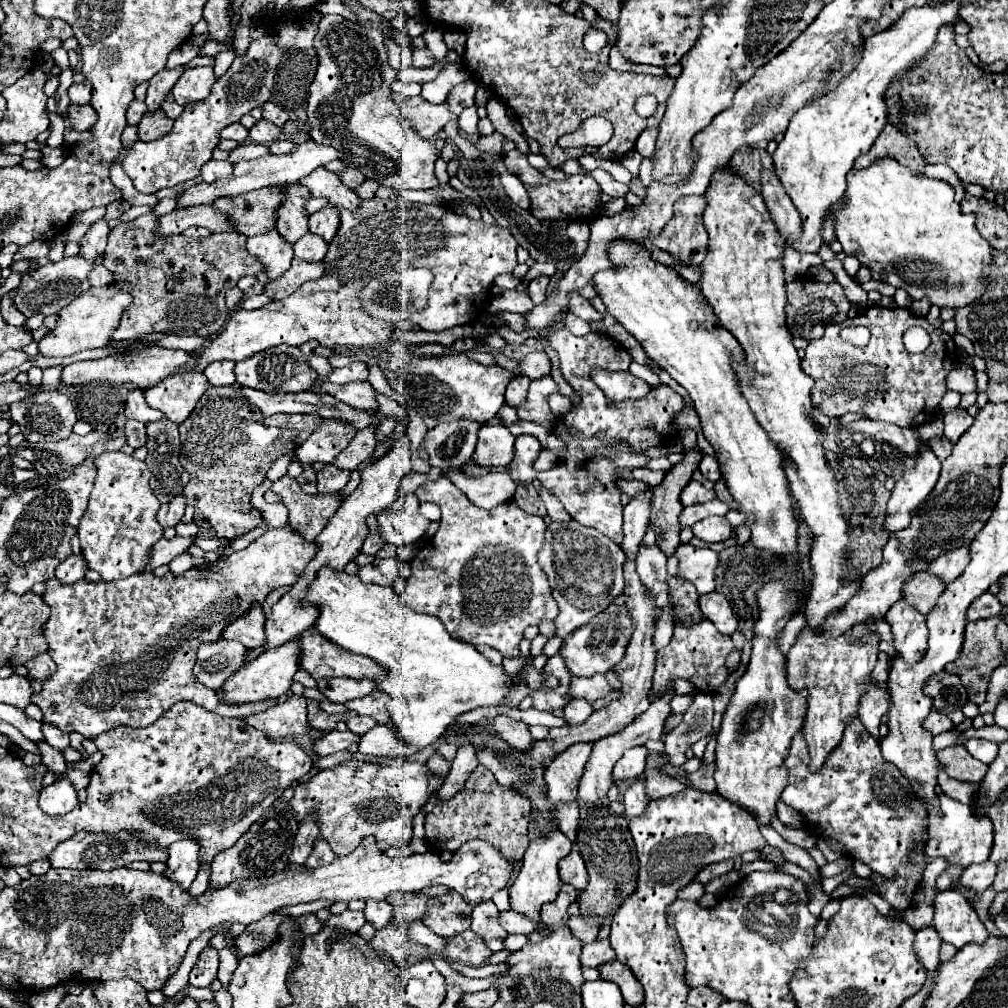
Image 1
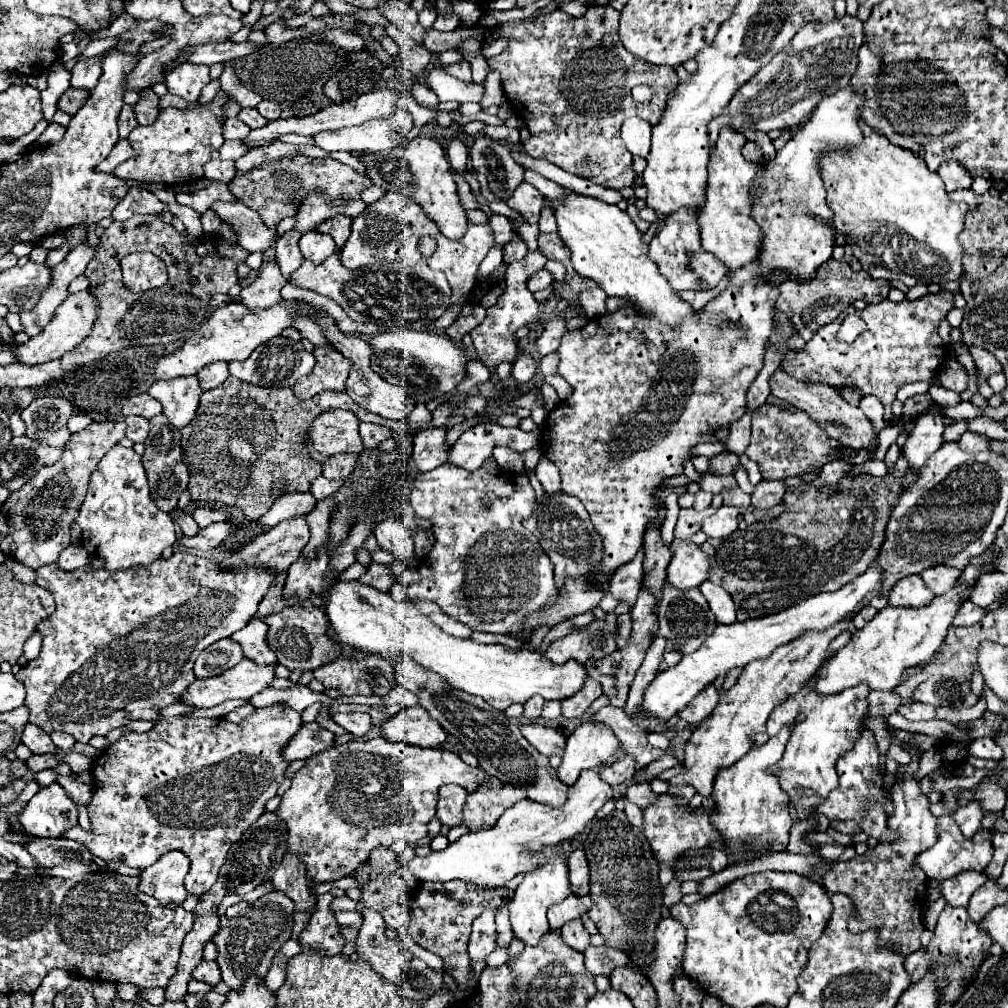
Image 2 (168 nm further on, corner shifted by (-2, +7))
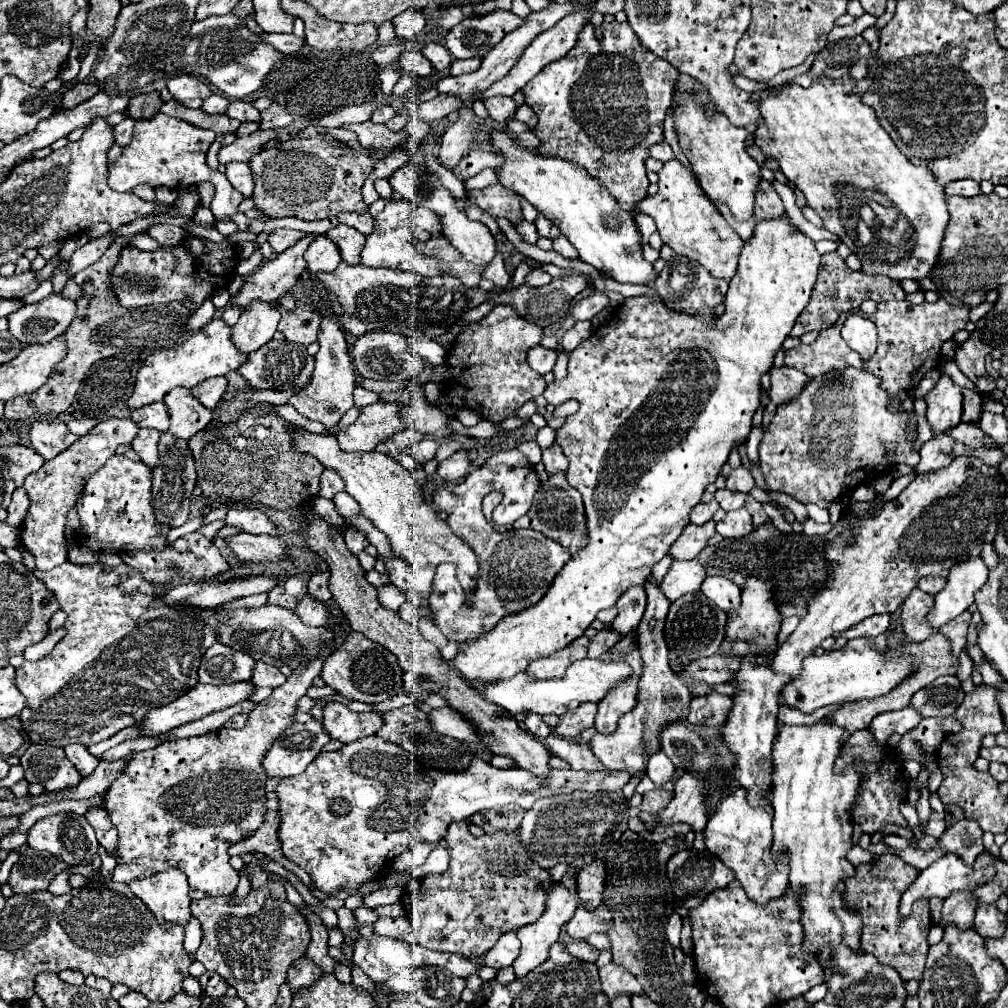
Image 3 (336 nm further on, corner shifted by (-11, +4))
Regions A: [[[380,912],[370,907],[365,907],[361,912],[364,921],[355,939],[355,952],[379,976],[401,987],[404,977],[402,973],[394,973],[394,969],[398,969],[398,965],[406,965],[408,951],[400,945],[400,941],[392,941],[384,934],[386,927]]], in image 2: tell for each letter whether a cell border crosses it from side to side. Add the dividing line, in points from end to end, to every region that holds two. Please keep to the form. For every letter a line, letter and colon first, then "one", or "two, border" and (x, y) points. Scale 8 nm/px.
A: one

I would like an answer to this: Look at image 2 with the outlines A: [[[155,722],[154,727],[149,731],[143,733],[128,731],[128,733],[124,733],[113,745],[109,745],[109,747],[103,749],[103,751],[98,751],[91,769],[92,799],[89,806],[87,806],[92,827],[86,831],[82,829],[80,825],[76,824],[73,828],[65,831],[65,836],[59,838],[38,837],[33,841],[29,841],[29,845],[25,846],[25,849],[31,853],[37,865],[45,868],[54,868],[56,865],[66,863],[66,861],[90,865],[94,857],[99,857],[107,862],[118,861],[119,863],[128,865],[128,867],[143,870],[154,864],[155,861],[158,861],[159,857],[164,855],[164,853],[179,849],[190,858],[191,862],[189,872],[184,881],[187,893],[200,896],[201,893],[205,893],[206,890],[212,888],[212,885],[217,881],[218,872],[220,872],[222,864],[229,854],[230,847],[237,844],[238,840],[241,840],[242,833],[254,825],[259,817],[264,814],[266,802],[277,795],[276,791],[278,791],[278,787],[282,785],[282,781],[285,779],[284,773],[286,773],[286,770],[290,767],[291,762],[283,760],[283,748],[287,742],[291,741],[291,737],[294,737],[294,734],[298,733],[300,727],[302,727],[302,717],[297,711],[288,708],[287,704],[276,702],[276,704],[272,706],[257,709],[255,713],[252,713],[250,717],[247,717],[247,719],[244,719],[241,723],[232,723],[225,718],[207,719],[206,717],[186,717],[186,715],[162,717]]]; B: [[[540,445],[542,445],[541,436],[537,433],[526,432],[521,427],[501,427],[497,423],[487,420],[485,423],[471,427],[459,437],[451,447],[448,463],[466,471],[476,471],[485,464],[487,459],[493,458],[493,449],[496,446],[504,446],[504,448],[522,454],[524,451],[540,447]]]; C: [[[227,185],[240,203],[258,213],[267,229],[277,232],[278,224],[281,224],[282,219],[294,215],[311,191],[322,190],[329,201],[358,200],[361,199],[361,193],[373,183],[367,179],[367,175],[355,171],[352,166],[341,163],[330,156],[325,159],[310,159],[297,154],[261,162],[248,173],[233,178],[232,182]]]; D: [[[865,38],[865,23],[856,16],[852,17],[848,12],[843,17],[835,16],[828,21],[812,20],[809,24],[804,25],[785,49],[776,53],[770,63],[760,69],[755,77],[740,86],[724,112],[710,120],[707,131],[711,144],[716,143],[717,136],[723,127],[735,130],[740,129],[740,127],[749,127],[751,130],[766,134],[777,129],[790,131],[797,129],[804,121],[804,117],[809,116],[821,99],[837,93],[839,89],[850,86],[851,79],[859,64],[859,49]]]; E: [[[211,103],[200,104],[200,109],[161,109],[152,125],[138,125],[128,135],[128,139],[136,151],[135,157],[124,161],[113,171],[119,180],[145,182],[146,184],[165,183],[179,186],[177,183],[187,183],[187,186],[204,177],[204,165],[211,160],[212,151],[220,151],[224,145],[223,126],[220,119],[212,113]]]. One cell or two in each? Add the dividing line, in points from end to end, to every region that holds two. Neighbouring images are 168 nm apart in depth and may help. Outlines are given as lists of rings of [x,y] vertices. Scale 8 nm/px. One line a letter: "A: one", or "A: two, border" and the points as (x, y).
A: two, border (65, 837), (79, 840), (94, 856)
B: one
C: one
D: one
E: one

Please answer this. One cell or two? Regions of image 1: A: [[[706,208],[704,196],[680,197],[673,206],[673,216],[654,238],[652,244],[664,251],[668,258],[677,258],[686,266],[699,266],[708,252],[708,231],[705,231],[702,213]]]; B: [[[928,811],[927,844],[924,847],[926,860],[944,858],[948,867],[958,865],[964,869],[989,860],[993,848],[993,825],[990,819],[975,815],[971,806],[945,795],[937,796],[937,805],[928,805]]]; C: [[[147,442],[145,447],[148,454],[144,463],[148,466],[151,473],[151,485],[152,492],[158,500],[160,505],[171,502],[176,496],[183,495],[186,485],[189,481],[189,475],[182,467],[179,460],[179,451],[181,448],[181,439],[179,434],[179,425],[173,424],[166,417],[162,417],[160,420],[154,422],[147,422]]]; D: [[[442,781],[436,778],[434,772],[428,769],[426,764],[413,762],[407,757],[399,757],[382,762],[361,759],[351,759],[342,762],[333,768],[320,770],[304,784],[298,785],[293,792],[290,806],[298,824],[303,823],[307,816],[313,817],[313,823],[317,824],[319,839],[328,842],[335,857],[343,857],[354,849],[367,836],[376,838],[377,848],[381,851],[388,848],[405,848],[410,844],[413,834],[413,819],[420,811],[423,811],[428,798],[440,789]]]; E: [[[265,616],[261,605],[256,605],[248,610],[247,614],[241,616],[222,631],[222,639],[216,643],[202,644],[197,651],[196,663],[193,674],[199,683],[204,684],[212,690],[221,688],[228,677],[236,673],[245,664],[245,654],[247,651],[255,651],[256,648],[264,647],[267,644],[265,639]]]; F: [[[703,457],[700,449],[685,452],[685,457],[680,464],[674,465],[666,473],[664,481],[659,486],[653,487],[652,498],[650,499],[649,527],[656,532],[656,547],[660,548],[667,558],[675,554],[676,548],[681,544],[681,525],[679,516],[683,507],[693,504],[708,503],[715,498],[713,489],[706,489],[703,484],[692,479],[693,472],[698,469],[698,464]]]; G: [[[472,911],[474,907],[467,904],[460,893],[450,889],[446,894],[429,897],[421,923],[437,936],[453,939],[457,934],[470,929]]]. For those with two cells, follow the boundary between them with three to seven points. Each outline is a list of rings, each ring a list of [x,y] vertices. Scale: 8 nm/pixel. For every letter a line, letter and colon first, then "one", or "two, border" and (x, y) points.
A: one
B: one
C: one
D: one
E: two, border (222, 639), (237, 640), (247, 650)
F: two, border (692, 480), (679, 493), (679, 502), (683, 506)
G: one

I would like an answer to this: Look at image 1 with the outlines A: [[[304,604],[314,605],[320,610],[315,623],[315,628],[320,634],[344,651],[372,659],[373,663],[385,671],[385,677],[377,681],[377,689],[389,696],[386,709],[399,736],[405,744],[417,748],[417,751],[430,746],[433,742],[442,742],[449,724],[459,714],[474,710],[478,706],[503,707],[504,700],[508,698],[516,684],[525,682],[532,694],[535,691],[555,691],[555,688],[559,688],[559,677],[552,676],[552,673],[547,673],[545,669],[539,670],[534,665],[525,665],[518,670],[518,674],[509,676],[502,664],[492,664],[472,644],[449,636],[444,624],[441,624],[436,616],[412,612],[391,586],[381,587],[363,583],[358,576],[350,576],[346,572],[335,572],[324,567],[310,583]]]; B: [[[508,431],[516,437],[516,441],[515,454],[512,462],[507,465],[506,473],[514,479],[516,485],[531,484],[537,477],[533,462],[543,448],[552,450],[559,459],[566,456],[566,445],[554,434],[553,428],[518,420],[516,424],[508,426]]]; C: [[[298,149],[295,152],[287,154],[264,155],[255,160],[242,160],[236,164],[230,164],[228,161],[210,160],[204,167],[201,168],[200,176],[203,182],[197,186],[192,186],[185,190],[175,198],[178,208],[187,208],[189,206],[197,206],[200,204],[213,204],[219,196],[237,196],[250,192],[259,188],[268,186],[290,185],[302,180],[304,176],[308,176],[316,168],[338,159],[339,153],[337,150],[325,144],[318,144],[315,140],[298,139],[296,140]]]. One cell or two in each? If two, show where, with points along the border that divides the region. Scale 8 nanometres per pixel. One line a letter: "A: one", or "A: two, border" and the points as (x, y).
A: one
B: two, border (516, 438), (521, 433), (530, 433), (543, 447)
C: two, border (233, 165), (232, 172), (227, 177), (221, 177), (210, 182), (203, 181)

